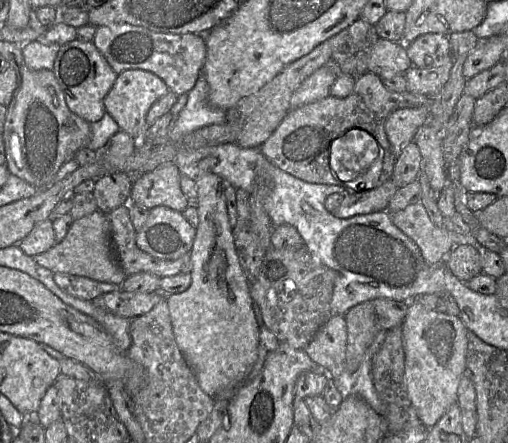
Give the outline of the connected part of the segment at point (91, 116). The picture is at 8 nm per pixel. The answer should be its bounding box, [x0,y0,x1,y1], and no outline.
[53,40,119,124]

